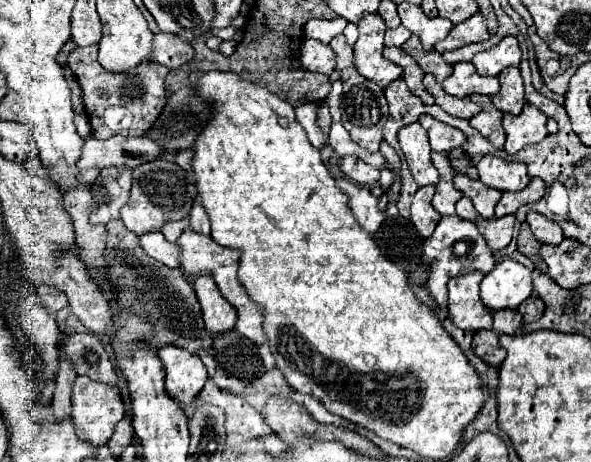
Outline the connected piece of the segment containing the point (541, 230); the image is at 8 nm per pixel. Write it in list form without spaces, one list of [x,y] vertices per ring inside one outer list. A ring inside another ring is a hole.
[[[529,212],[527,214],[527,224],[531,226],[535,238],[543,244],[561,244],[561,240],[565,238],[563,236],[563,230],[557,222],[545,218],[543,214],[539,212]]]

